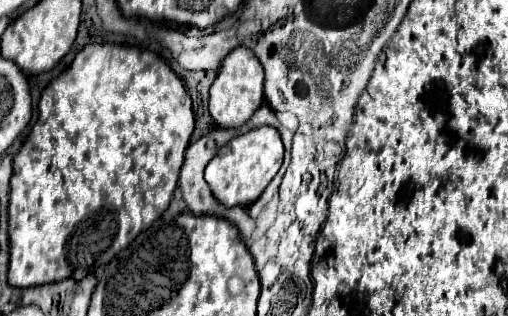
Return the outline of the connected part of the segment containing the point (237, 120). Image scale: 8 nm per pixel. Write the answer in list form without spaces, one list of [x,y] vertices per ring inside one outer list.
[[[246,46],[234,48],[218,70],[218,76],[210,88],[210,116],[222,128],[240,128],[260,108],[264,100],[264,68],[256,54]]]

